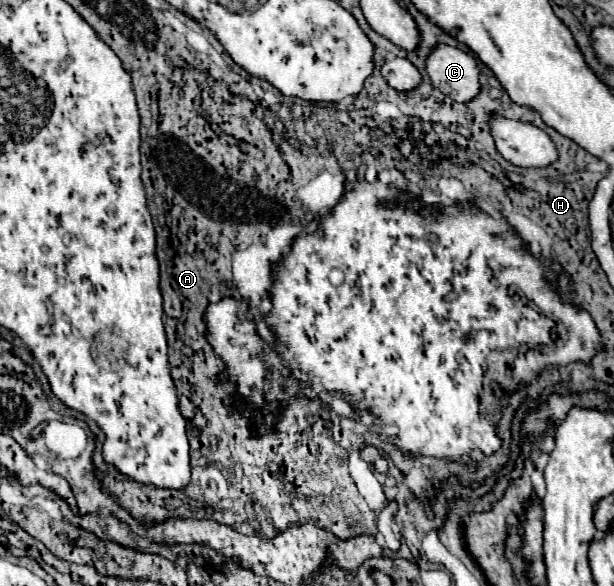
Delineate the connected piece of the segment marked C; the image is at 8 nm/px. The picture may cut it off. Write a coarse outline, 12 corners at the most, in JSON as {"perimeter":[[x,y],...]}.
{"perimeter":[[446,44],[426,56],[432,86],[456,102],[480,92],[476,60]]}

